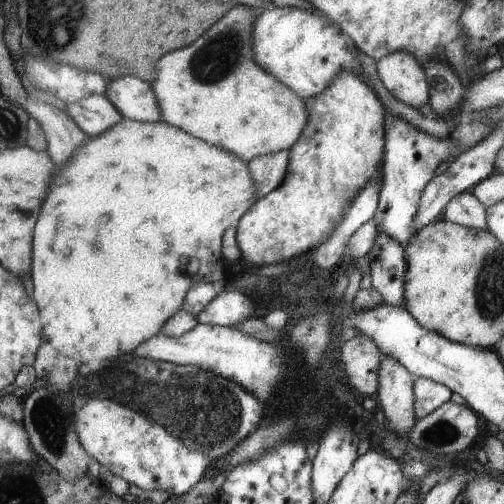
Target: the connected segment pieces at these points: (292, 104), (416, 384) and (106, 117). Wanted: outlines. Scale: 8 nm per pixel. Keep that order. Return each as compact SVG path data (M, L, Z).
M235 6L233 10L227 10L193 44L159 58L154 65L155 80L150 83L161 123L177 128L211 147L222 149L243 163L289 149L307 122L305 99L295 96L287 86L277 82L271 74L253 62L249 34L261 11L261 8L249 6Z
M416 377L412 384L412 394L413 414L417 420L449 401L452 393L445 386L433 382L433 380Z
M96 93L65 103L64 113L89 137L100 135L123 119L103 95Z

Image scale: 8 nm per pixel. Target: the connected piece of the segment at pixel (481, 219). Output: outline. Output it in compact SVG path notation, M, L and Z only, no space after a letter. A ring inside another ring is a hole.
M469 192L453 196L443 208L443 216L445 221L464 228L486 230L486 207Z

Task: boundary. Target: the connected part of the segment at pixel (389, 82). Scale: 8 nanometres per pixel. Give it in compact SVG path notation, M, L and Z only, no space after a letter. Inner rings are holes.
M405 50L387 54L376 62L377 78L395 100L413 108L428 103L429 86L422 66Z

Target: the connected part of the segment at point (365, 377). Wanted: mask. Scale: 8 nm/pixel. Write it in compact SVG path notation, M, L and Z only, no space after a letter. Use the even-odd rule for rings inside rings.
M359 334L343 342L340 351L349 384L365 403L371 403L378 388L379 348L371 342L371 338Z

